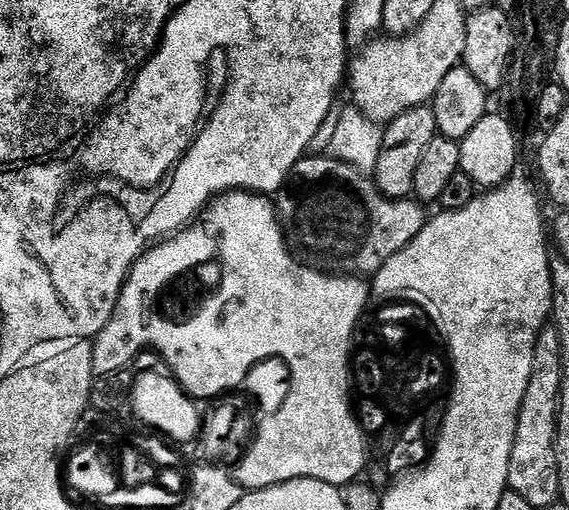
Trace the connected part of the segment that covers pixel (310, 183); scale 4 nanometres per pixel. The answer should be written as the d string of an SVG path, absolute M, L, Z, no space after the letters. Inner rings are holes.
M305 156L297 163L286 184L273 198L288 247L306 265L332 276L374 276L384 264L393 260L393 256L397 256L397 252L401 252L401 248L415 239L417 232L421 232L427 223L428 211L423 211L426 209L411 198L386 198L375 187L374 177L341 160L330 156L311 157Z

